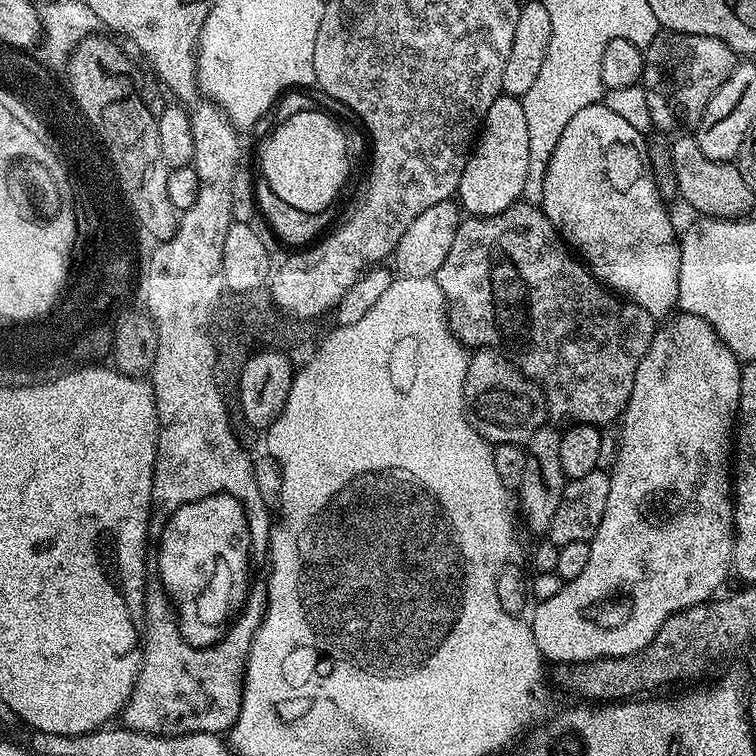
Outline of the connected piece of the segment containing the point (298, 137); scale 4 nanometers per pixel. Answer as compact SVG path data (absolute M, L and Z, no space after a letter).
M296 112L272 132L260 152L262 178L298 210L328 212L348 176L348 140L324 112Z

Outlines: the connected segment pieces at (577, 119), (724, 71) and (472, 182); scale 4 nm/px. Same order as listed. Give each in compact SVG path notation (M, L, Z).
M603 102L586 106L586 110L578 110L578 114L570 118L566 130L562 130L558 146L554 146L540 204L548 221L583 257L592 275L601 284L621 297L634 301L642 306L642 310L657 318L667 317L677 307L680 265L678 232L676 236L672 220L664 209L665 201L656 189L648 160L648 140L643 131L630 126Z
M665 31L663 34L654 37L643 49L644 74L642 77L642 87L646 96L646 103L649 106L649 118L651 127L661 133L671 133L671 128L676 128L679 124L695 125L700 116L706 110L710 98L730 78L730 74L736 69L738 54L726 42L718 38L710 38L702 34L682 34L681 32Z
M501 94L499 98L490 106L490 110L484 115L483 125L478 133L478 139L475 141L474 147L471 149L468 161L464 167L464 173L460 179L458 189L458 203L469 217L473 216L493 216L502 210L506 210L511 204L517 203L525 195L526 192L526 170L530 166L530 138L526 131L526 114L522 114L522 106L517 97L508 96L509 94Z

